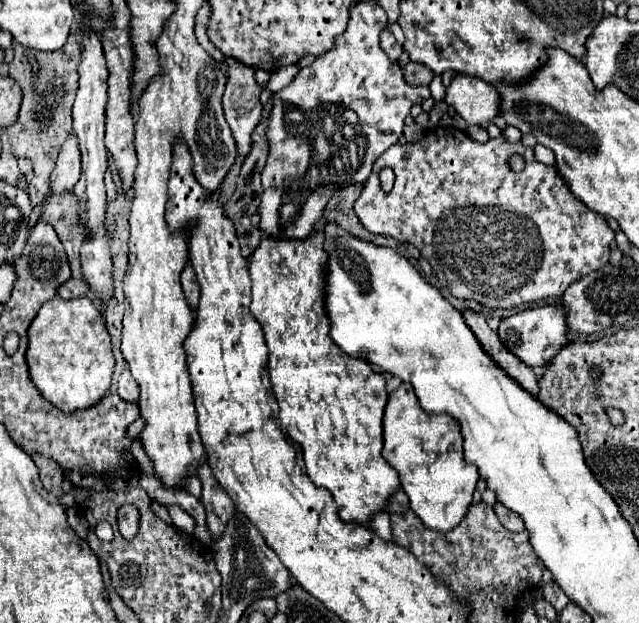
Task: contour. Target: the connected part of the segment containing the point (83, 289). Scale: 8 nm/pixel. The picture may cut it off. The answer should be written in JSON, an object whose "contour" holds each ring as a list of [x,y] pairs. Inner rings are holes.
{"contour":[[[71,278],[69,282],[65,282],[65,284],[59,288],[59,296],[65,298],[65,300],[73,300],[73,298],[85,296],[87,292],[89,292],[89,286],[87,286],[83,280],[75,280],[75,278]]]}

